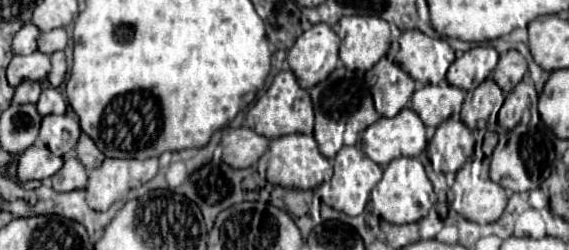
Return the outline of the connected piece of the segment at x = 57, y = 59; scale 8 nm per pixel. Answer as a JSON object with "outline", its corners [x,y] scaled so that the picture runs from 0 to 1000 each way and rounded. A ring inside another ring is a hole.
{"outline":[[[97,204],[90,220],[90,292],[83,300],[83,324],[93,340],[93,348],[104,348],[111,308],[114,308],[114,284],[118,284],[118,260],[114,260],[114,212],[111,204]]]}

